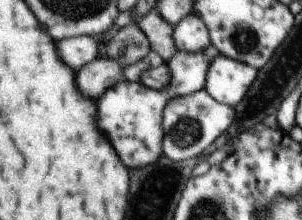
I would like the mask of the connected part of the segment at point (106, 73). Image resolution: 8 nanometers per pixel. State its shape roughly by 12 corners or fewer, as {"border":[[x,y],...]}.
{"border":[[96,57],[76,72],[76,86],[98,100],[123,77],[112,59]]}

